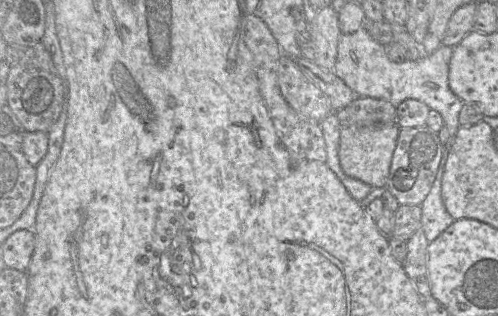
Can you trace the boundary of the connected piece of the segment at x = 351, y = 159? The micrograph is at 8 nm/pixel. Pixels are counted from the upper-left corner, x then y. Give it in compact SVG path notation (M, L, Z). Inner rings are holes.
M397 123L351 125L342 128L338 152L342 171L347 176L361 180L373 188L386 188L399 131Z

